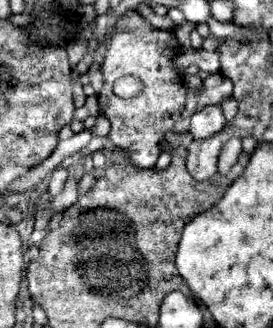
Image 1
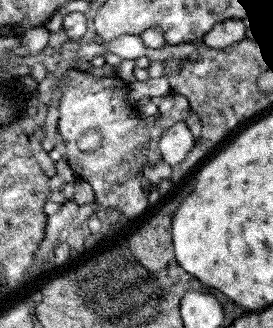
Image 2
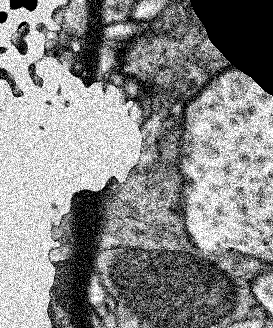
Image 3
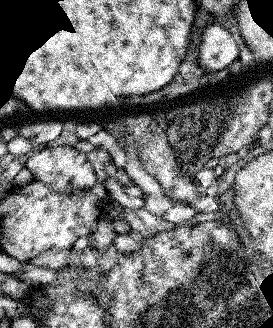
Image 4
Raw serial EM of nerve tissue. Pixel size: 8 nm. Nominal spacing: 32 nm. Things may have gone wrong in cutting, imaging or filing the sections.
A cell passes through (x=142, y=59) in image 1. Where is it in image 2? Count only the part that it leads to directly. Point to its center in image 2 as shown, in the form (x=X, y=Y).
(x=98, y=103)

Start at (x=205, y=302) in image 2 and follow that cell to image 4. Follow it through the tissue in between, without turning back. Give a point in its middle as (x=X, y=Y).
(x=217, y=47)

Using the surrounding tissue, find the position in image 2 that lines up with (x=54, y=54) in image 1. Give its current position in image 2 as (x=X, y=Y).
(x=8, y=131)

